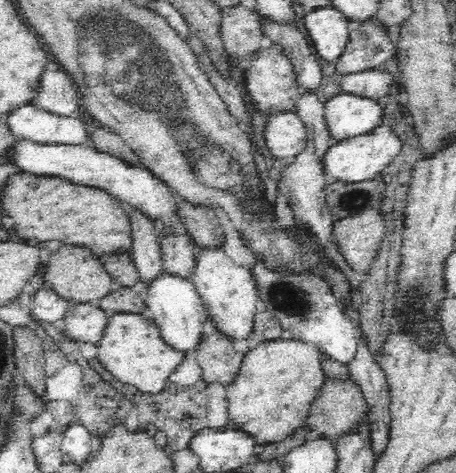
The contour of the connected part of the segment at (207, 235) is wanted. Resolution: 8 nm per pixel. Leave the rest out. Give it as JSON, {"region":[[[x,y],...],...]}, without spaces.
{"region":[[[178,196],[181,202],[175,206],[181,227],[197,241],[201,247],[222,248],[225,234],[219,217],[211,206],[192,204]]]}

